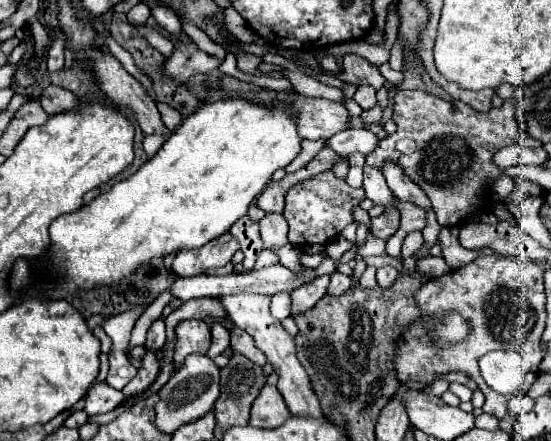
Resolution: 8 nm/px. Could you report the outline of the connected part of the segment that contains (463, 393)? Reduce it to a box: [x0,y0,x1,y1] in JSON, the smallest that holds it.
[449,382,473,402]

